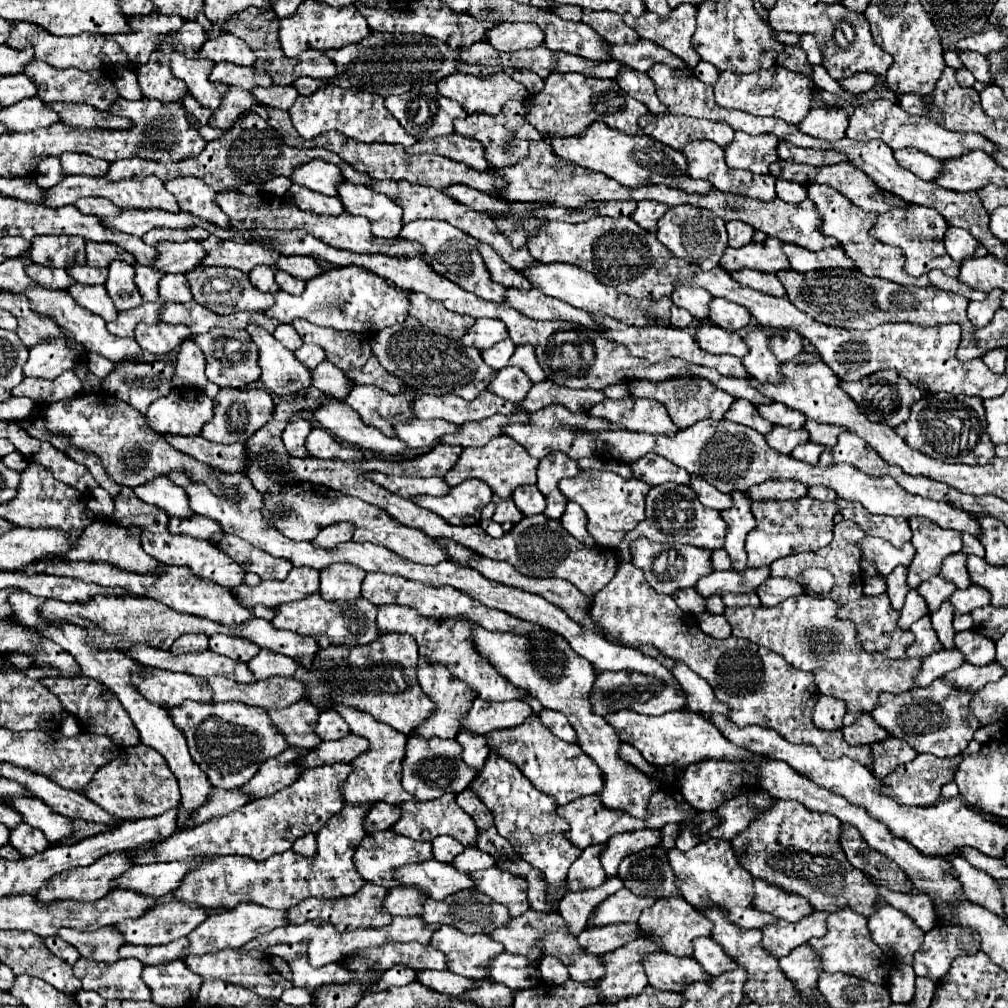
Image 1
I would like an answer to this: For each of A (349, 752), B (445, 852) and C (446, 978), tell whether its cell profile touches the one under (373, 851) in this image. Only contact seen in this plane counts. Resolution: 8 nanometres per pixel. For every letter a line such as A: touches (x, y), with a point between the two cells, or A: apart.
A: apart
B: touches (432, 849)
C: apart

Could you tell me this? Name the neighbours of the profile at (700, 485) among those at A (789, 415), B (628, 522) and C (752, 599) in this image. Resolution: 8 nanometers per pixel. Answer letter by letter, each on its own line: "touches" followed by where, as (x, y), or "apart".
A: apart
B: apart
C: apart

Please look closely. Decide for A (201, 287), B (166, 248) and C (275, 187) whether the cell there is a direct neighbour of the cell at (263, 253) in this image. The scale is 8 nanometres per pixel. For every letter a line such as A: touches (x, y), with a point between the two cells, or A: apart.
A: touches (226, 267)
B: touches (205, 253)
C: apart

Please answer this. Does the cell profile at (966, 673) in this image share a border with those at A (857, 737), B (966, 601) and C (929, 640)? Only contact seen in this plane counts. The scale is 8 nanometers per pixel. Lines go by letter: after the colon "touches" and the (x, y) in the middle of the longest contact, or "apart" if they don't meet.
A: apart
B: apart
C: apart

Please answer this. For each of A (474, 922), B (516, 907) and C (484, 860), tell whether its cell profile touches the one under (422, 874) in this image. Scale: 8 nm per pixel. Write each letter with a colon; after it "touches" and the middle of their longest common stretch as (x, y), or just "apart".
A: touches (449, 894)
B: touches (472, 879)
C: touches (458, 869)

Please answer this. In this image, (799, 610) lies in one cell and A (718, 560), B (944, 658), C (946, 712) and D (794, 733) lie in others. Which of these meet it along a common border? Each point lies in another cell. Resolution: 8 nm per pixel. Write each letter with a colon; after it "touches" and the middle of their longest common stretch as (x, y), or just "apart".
A: apart
B: touches (916, 673)
C: touches (890, 693)
D: touches (782, 656)

